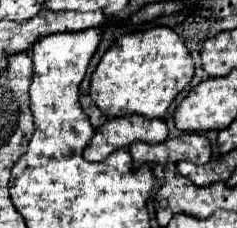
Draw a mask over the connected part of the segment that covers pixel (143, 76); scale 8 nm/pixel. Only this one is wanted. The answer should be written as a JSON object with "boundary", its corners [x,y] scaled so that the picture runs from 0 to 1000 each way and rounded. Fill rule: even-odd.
{"boundary":[[[654,114],[595,140],[553,140],[511,158],[426,254],[384,325],[384,439],[451,518],[544,518],[561,500],[612,518],[688,518],[738,421],[806,368],[814,263],[772,175],[713,114]]]}

